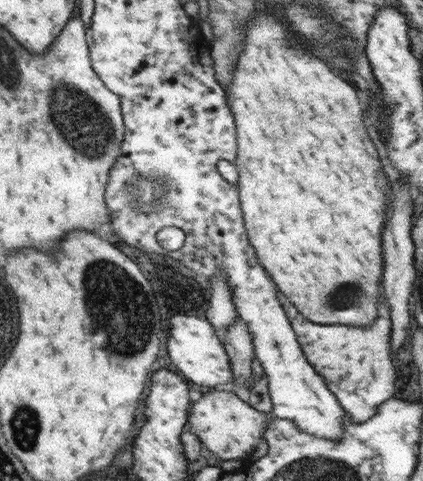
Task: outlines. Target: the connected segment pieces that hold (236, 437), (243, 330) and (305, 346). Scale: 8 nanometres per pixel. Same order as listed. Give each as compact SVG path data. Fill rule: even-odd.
M204 390L198 402L194 402L189 414L188 428L208 450L224 460L242 460L247 454L257 450L260 439L263 438L265 428L272 422L272 413L258 412L243 402L232 391Z
M237 318L221 333L220 338L233 366L233 382L242 387L252 379L253 374L251 366L255 351L252 335L248 332L246 323Z
M277 290L277 297L282 308L286 311L305 358L310 366L317 371L317 374L325 380L326 386L334 393L342 409L350 416L351 421L361 423L372 418L376 410L378 410L378 406L386 403L391 396L394 396L397 379L396 370L392 366L390 356L391 308L385 298L379 300L380 304L377 304L378 316L374 322L365 327L353 327L352 325L321 325L310 322L299 314L298 309L290 302L290 299L283 296L283 293L279 290Z

